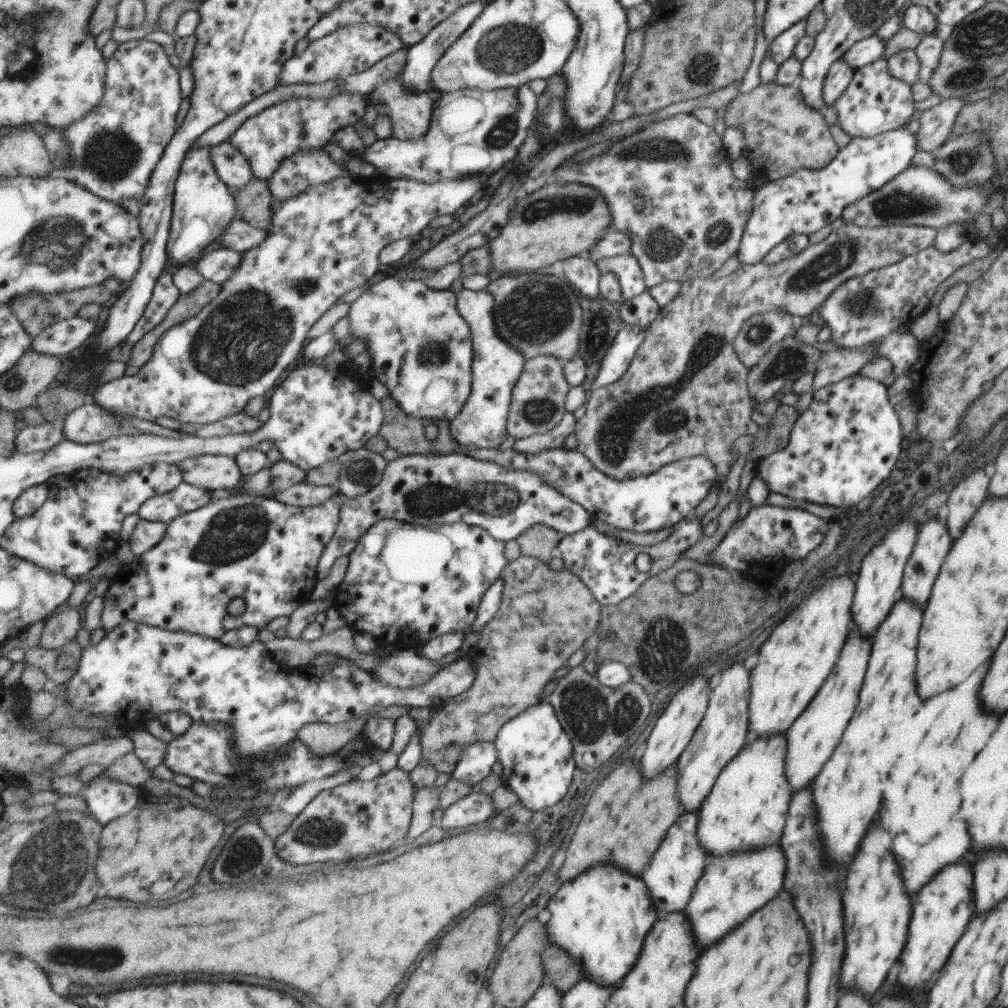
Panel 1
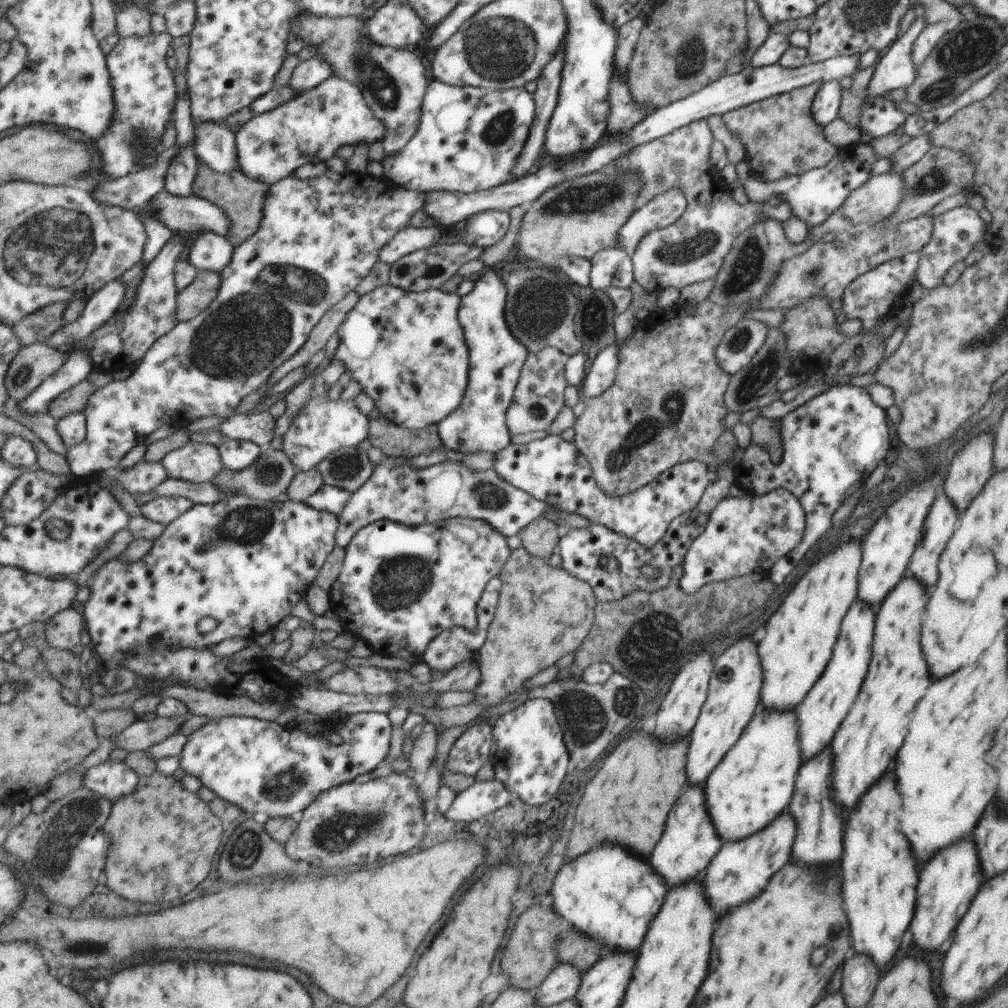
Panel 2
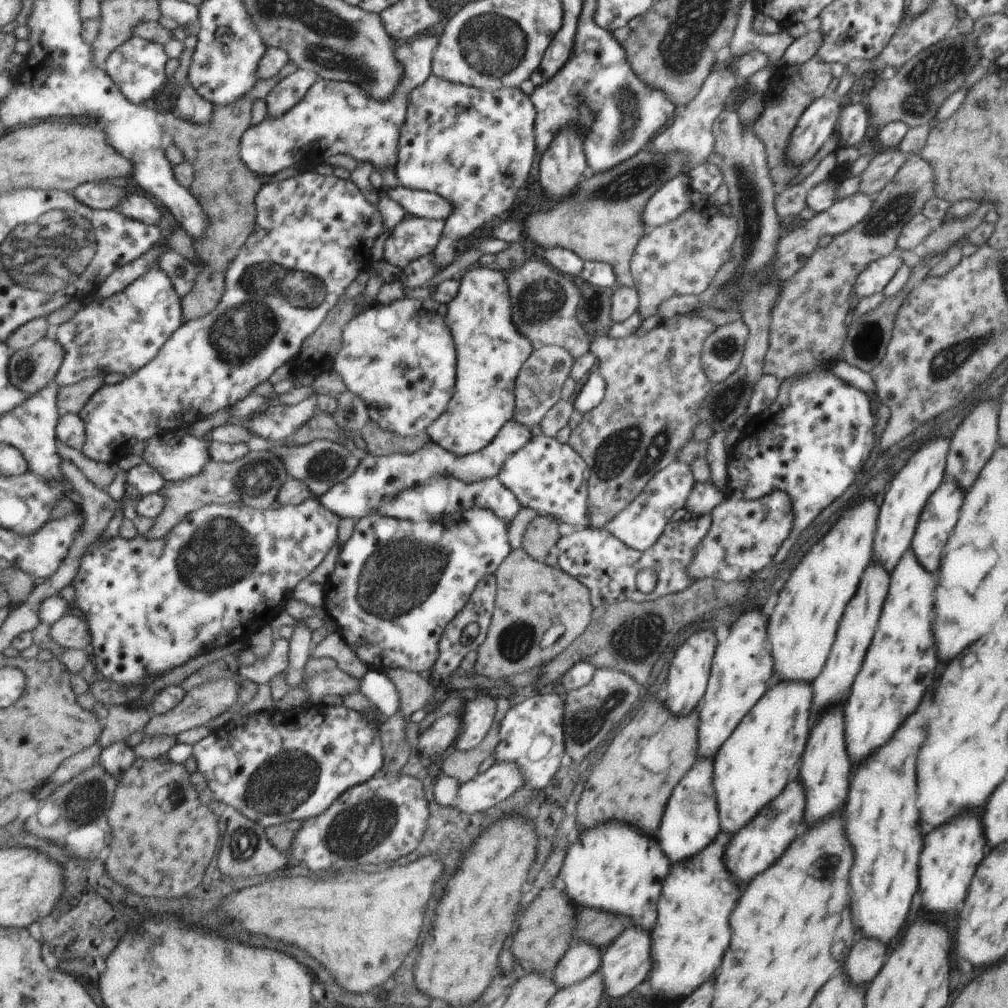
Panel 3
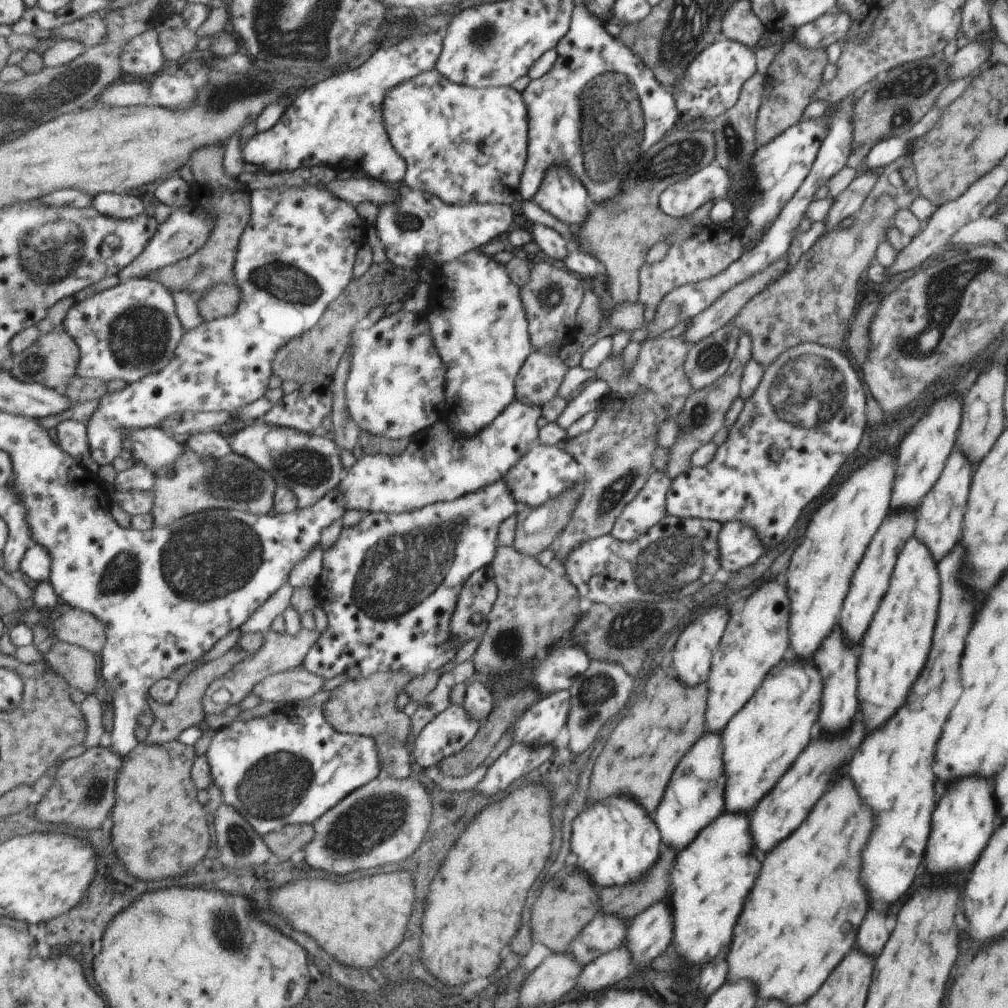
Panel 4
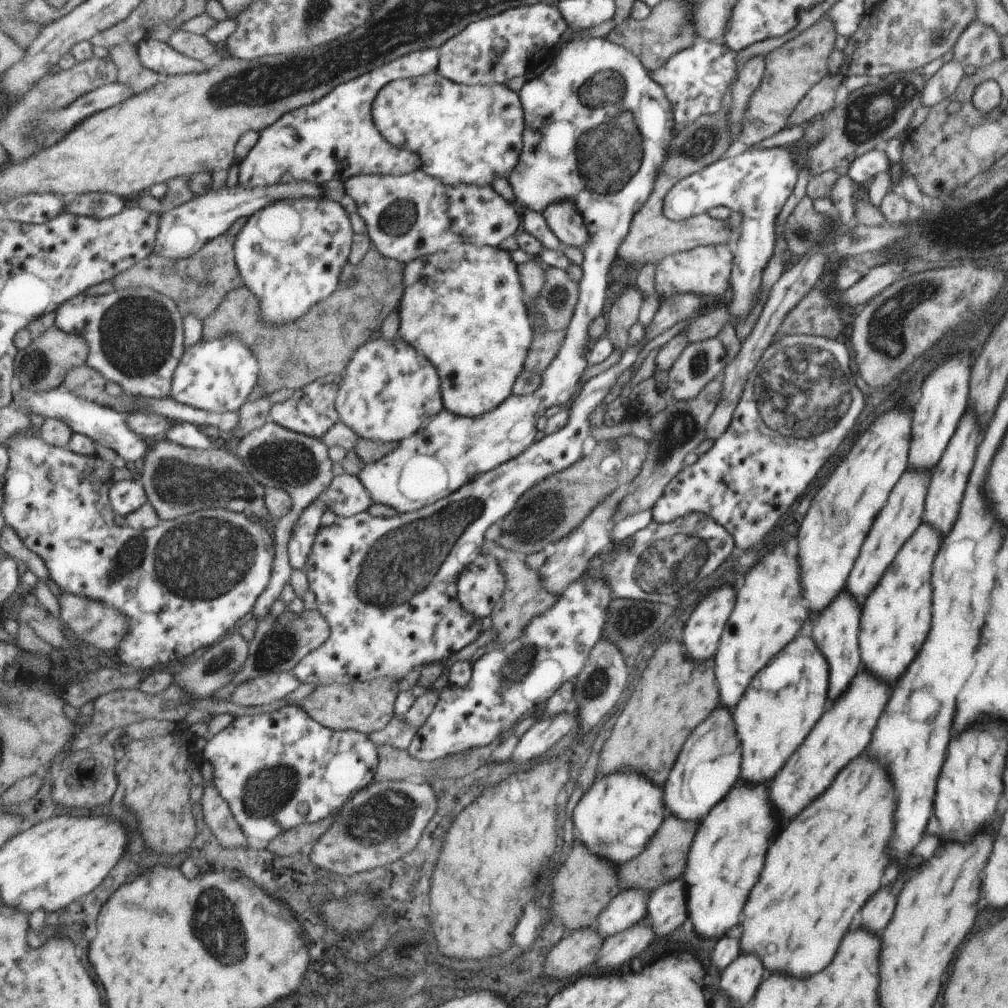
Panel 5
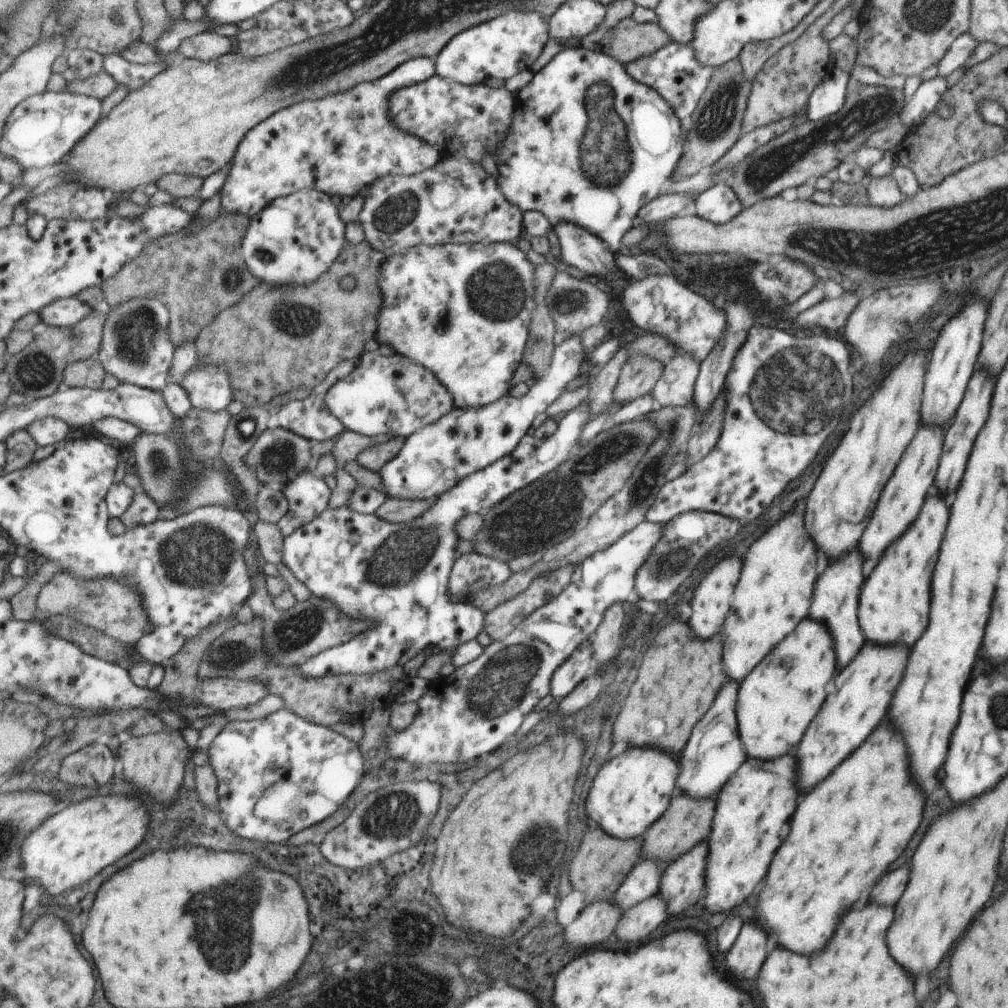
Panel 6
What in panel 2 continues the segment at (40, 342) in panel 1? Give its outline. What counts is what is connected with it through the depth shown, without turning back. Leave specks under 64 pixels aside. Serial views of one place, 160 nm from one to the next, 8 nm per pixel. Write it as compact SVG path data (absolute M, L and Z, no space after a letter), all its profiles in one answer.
M119 279L106 284L86 302L85 312L81 313L76 321L65 324L47 340L47 343L65 351L73 341L86 339L120 310L128 288L129 284L126 285Z

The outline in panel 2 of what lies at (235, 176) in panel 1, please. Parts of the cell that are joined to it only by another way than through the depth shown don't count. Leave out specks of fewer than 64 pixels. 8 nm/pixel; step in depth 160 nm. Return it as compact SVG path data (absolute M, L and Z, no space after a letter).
M199 123L196 126L195 138L196 145L194 147L202 164L207 163L210 167L222 173L239 168L235 130L231 130L223 123Z

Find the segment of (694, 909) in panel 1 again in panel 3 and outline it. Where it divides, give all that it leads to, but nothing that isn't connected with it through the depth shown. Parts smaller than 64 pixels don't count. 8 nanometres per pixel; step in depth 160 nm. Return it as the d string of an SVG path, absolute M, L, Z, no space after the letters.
M793 780L793 784L789 784L789 788L785 788L785 792L777 798L777 804L773 804L773 808L767 808L771 814L775 812L773 820L757 816L757 820L753 820L749 828L741 828L741 832L733 836L729 852L725 852L725 864L729 864L729 872L733 872L733 876L739 882L751 880L755 874L763 872L783 854L783 848L797 836L797 830L803 830L803 806L805 806L803 788L797 780Z

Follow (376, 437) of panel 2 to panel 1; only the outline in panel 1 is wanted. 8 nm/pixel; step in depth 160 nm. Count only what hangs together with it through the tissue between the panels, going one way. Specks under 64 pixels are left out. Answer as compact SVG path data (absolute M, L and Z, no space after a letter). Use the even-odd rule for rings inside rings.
M387 395L381 401L386 419L379 435L387 442L387 446L394 449L399 455L422 453L432 457L446 454L440 453L436 447L438 444L447 449L459 446L453 439L451 431L445 427L445 422L437 419L420 419L408 415L400 409L397 401L391 395ZM429 424L434 424L440 432L439 437L434 440L427 438Z

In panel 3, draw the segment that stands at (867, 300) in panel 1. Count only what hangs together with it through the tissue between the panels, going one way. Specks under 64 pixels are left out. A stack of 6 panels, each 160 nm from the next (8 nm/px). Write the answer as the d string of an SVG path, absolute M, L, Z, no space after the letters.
M895 252L869 263L856 280L857 299L881 292L881 288L885 288L885 284L891 280L891 276L899 268L899 264L901 264L901 260L897 258Z

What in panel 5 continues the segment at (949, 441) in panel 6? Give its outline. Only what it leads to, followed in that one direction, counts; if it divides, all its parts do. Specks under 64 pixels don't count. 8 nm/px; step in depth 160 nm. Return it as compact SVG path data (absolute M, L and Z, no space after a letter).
M969 409L969 412L965 412L965 420L961 420L961 428L957 428L957 436L953 436L953 444L949 444L949 452L945 452L945 460L941 460L941 464L936 464L930 472L931 481L928 484L927 497L924 500L923 520L933 524L933 528L937 528L941 534L947 534L951 530L953 520L957 516L963 488L965 488L969 470L973 466L979 432L982 430L979 430L976 412Z

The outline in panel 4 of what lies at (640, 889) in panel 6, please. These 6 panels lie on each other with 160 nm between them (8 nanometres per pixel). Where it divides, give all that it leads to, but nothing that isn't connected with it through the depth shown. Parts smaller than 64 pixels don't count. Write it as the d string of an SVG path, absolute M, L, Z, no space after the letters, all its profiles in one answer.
M597 912L595 918L572 940L569 953L579 964L585 966L600 954L623 944L628 926L629 922L617 915Z

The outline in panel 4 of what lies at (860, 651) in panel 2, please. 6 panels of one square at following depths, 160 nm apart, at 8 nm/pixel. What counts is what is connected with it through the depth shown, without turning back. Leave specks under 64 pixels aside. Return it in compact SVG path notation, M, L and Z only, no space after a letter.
M916 510L888 511L889 520L881 524L881 532L877 532L877 540L869 544L869 552L865 552L865 560L861 560L861 568L857 568L857 576L853 576L853 588L849 588L849 600L845 600L845 608L841 608L841 630L849 642L857 644L861 634L865 632L881 596L887 590L887 582L891 576L891 568L899 554L903 542L915 534Z

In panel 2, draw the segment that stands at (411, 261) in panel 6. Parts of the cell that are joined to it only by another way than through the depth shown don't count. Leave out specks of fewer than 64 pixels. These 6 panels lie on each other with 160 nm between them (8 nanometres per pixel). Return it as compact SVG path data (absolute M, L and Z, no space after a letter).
M486 270L460 304L460 323L470 350L471 372L466 396L459 409L438 424L447 448L472 455L476 452L501 452L509 442L507 410L512 390L527 360L528 351L509 332L504 317L507 286L496 271Z

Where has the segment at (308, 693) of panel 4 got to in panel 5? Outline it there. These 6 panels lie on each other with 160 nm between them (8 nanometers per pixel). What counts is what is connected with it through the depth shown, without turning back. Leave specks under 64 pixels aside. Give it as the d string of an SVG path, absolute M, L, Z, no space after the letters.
M294 672L271 673L237 684L228 700L243 706L261 706L273 700L283 700L299 686L301 681Z

